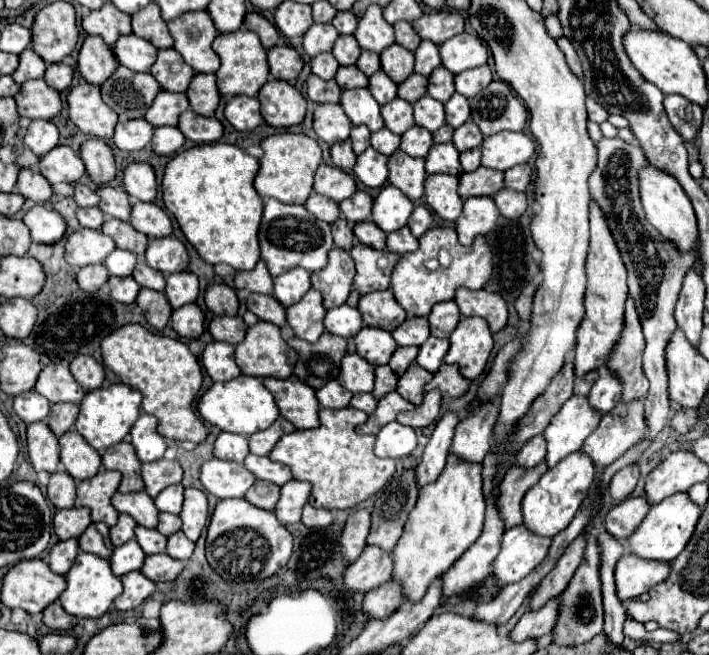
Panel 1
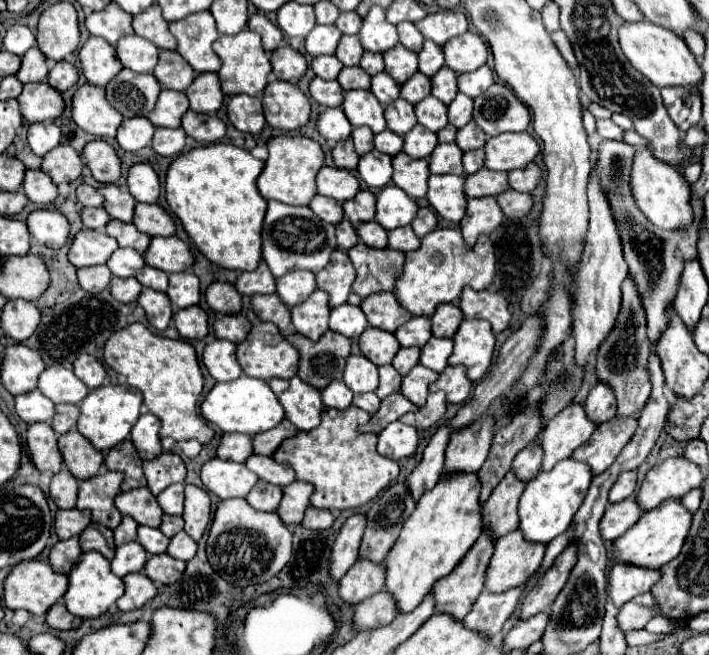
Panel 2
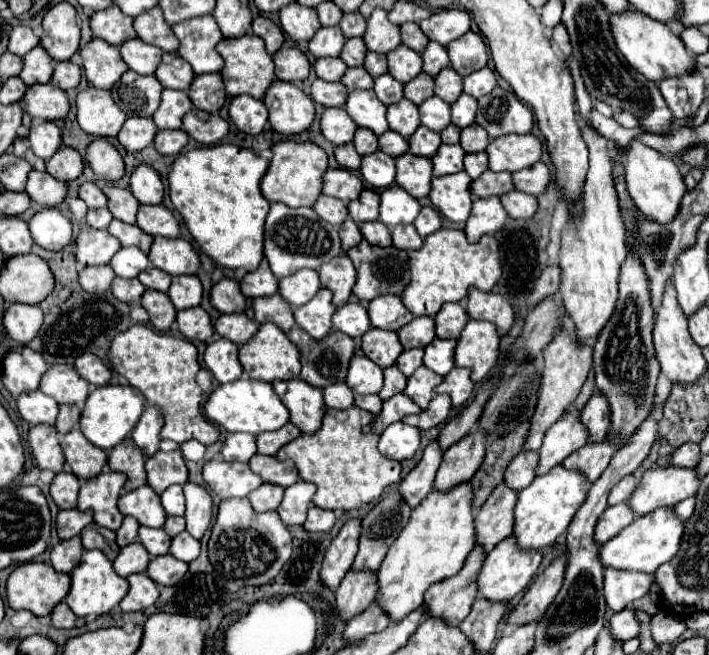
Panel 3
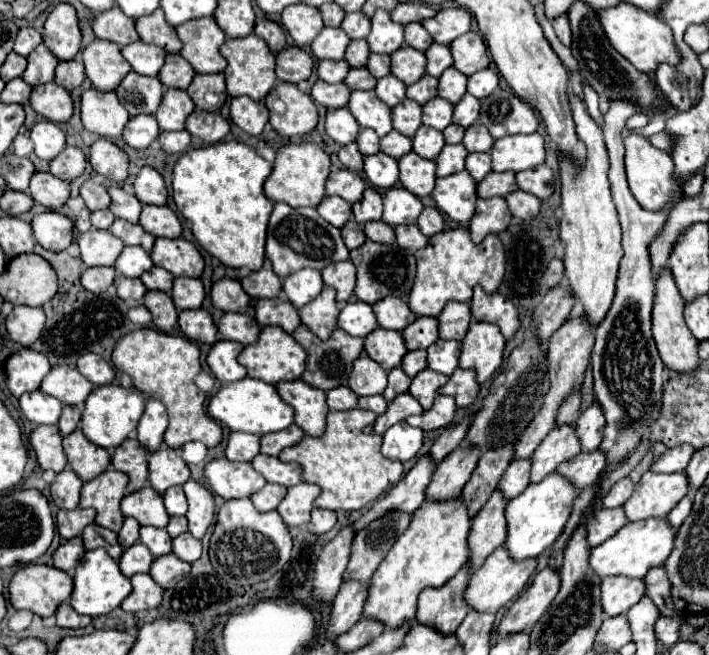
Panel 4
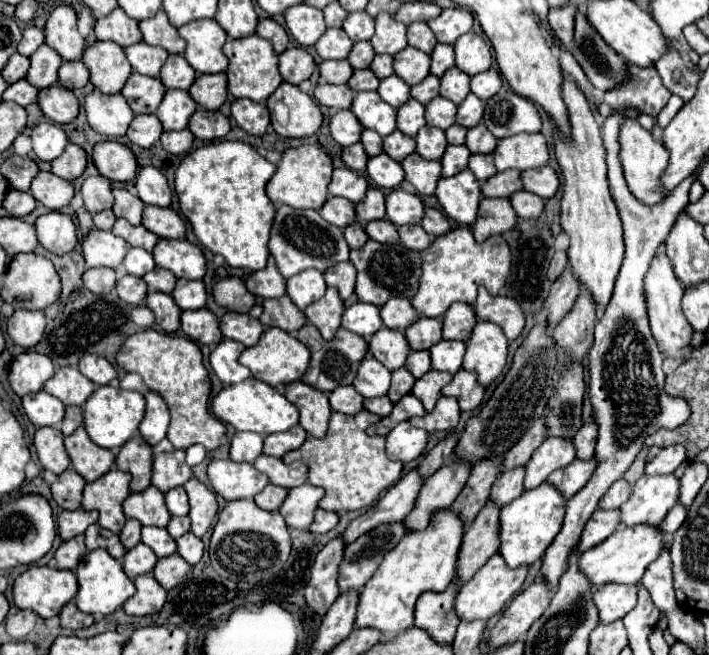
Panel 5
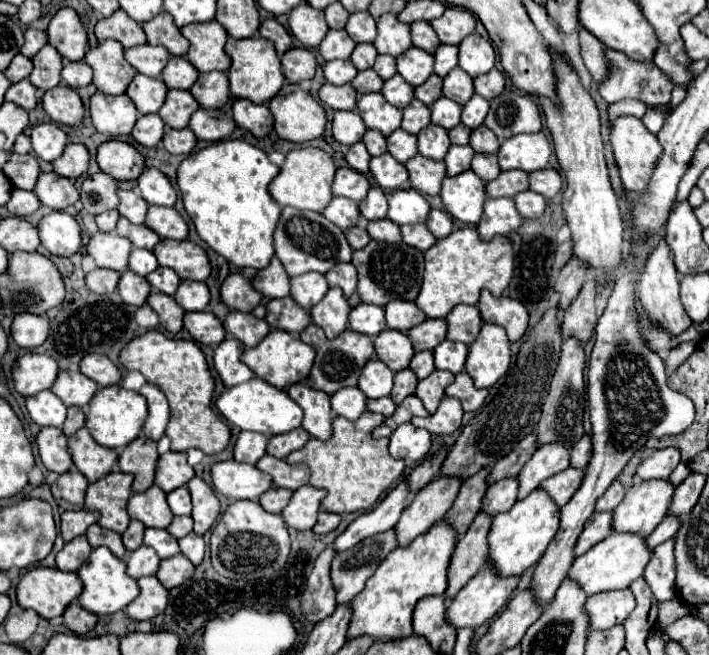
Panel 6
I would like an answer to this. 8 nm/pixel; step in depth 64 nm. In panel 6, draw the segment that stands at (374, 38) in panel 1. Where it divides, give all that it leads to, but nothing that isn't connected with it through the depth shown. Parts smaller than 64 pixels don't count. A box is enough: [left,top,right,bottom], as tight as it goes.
[372,14,410,56]

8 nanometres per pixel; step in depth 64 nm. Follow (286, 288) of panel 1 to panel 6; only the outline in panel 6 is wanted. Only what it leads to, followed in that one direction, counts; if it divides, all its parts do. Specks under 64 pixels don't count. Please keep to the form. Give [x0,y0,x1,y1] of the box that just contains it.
[290,272,328,310]

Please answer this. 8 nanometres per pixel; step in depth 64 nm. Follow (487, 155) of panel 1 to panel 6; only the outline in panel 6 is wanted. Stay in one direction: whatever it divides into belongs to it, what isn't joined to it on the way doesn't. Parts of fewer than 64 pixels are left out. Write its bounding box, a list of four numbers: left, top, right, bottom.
[498,132,550,172]

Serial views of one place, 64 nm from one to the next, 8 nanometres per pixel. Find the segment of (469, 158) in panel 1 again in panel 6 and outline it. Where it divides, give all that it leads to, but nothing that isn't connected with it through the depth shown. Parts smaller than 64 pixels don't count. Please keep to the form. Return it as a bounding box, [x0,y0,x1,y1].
[472,154,500,182]

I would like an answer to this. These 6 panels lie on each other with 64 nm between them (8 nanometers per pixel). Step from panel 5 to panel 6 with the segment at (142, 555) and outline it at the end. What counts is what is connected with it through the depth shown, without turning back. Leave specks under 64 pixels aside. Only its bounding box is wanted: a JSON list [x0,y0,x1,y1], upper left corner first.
[126,544,160,578]

